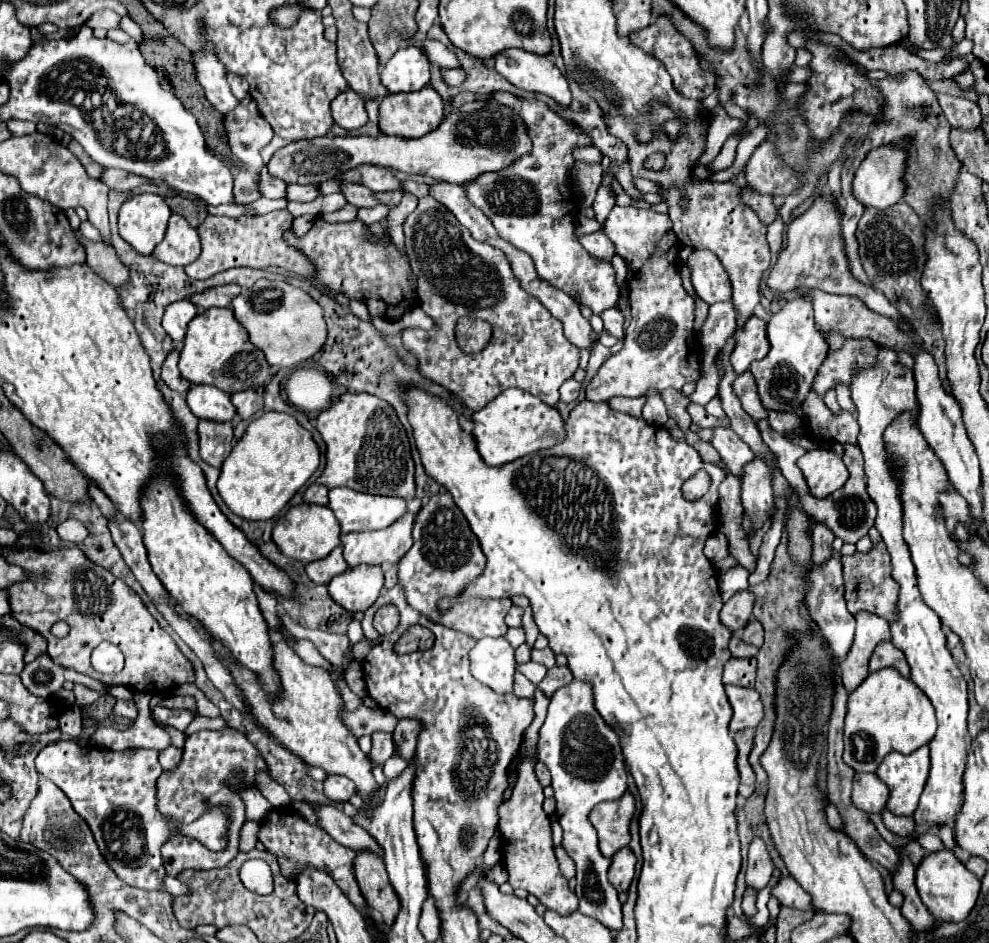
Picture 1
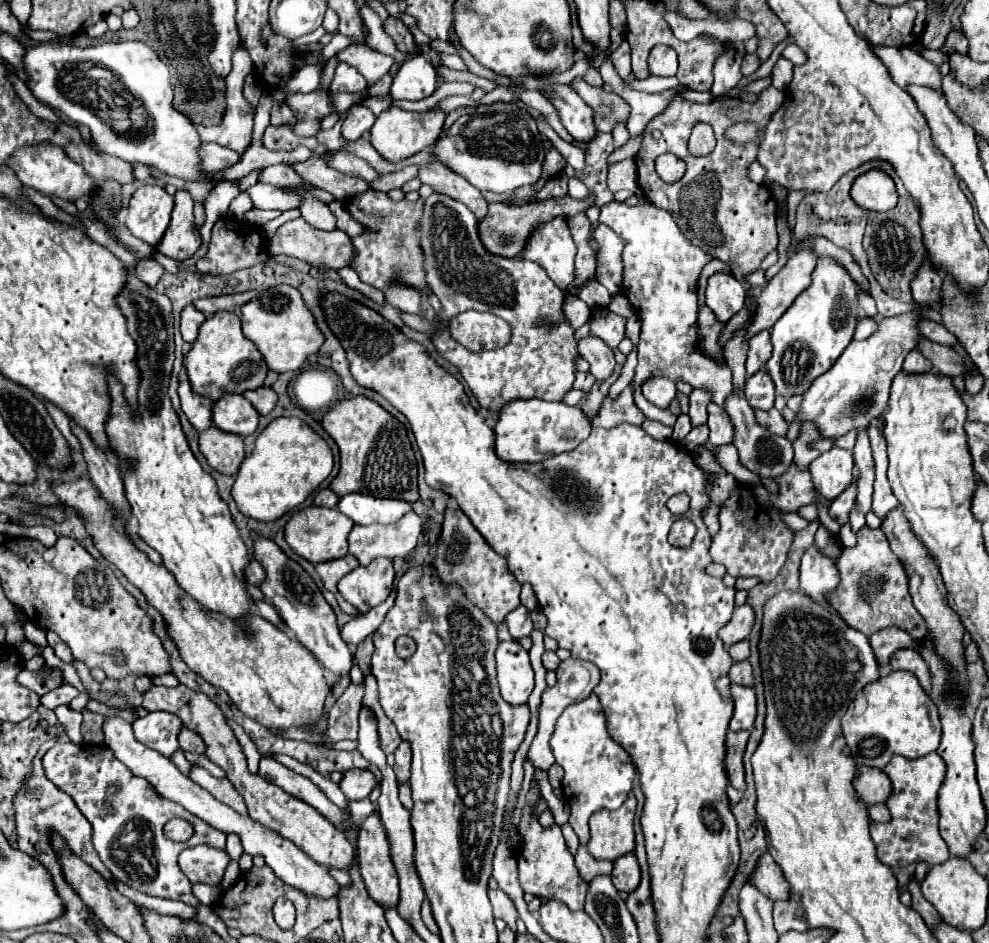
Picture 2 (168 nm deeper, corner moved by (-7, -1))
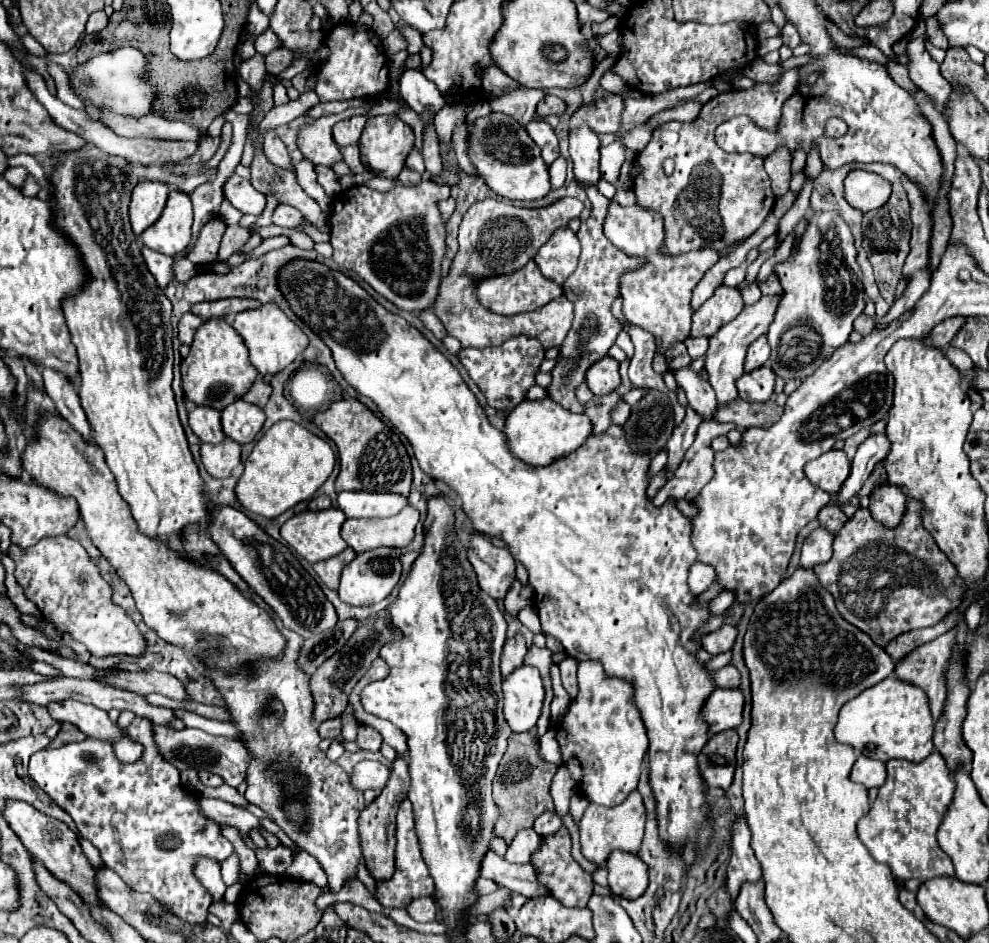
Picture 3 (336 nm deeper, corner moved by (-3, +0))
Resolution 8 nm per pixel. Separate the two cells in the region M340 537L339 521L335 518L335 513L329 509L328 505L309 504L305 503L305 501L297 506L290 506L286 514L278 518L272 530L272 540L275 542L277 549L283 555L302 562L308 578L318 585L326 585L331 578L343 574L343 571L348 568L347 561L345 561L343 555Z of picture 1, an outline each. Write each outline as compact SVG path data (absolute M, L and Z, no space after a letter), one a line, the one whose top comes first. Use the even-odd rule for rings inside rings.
M305 501L297 506L290 506L286 514L278 518L272 530L272 540L275 542L277 549L280 550L283 555L302 562L303 565L326 558L326 556L339 545L340 537L339 521L335 518L335 513L329 509L328 505L309 504L305 503Z
M341 543L326 558L312 561L304 566L308 578L318 585L326 585L331 578L343 574L343 571L348 568Z

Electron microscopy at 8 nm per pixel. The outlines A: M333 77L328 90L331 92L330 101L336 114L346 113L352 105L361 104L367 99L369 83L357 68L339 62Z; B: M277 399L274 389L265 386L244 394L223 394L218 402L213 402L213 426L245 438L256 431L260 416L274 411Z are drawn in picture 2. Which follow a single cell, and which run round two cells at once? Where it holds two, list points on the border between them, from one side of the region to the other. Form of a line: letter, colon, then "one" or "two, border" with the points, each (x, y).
A: two, border (366, 89), (355, 92), (338, 91), (331, 94)
B: two, border (243, 394), (252, 405), (261, 415)

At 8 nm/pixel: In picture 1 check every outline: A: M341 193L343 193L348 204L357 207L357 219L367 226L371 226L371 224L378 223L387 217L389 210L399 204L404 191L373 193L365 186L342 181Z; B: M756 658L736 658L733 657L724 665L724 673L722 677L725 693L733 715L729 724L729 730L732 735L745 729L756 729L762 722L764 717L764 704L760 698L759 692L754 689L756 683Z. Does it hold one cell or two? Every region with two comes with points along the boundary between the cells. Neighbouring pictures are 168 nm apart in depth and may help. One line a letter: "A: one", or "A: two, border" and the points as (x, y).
A: two, border (390, 208), (385, 203), (379, 203), (372, 207), (360, 207), (358, 209)
B: two, border (724, 685), (733, 684), (753, 688)

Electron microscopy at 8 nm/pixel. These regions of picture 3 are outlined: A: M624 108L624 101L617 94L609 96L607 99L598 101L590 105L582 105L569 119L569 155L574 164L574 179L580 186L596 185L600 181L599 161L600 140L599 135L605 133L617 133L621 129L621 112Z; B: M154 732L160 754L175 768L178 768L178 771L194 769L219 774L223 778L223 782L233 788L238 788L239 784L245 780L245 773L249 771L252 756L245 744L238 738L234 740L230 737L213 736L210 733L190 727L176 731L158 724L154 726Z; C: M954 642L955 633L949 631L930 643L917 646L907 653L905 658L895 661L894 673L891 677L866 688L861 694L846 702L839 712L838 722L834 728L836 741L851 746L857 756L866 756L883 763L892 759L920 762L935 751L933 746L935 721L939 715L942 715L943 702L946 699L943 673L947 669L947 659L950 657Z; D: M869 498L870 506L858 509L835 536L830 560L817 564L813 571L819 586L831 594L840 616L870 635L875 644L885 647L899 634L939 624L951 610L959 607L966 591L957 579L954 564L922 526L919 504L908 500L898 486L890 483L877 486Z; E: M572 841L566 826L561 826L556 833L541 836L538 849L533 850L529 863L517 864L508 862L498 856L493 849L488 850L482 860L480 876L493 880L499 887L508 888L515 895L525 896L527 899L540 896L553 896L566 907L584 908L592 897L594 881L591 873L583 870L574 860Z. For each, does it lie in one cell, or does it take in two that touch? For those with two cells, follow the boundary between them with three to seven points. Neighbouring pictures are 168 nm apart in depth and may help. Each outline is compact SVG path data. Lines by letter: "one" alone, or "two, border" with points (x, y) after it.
A: two, border (571, 127), (586, 123), (598, 135)
B: one
C: two, border (892, 676), (914, 683), (925, 694), (934, 721)
D: two, border (908, 500), (904, 518), (895, 528), (886, 528), (876, 521), (867, 508)
E: two, border (529, 862), (534, 869), (537, 880), (549, 894)

